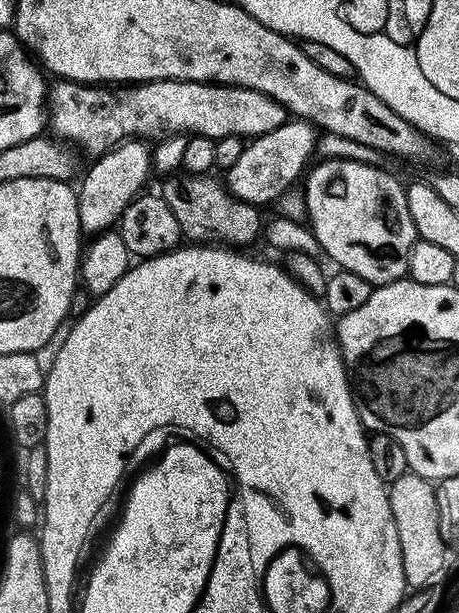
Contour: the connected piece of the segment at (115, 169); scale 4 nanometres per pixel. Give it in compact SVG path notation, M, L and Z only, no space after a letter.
M123 141L95 158L98 160L82 179L82 188L79 186L76 191L80 225L87 236L95 237L109 232L121 220L127 207L145 188L142 186L146 178L152 175L151 154L151 148L145 142Z

